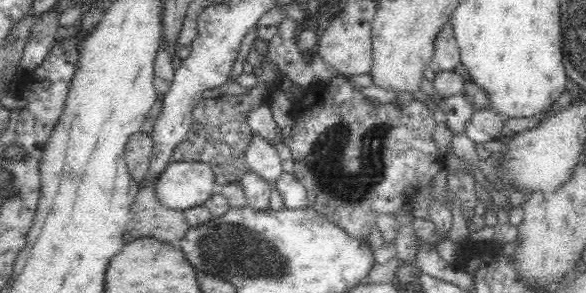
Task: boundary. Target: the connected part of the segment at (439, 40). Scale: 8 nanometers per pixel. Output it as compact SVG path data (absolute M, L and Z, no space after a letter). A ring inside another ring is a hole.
M447 21L435 37L434 54L429 68L437 74L442 71L460 70L460 49L456 44L454 30Z

